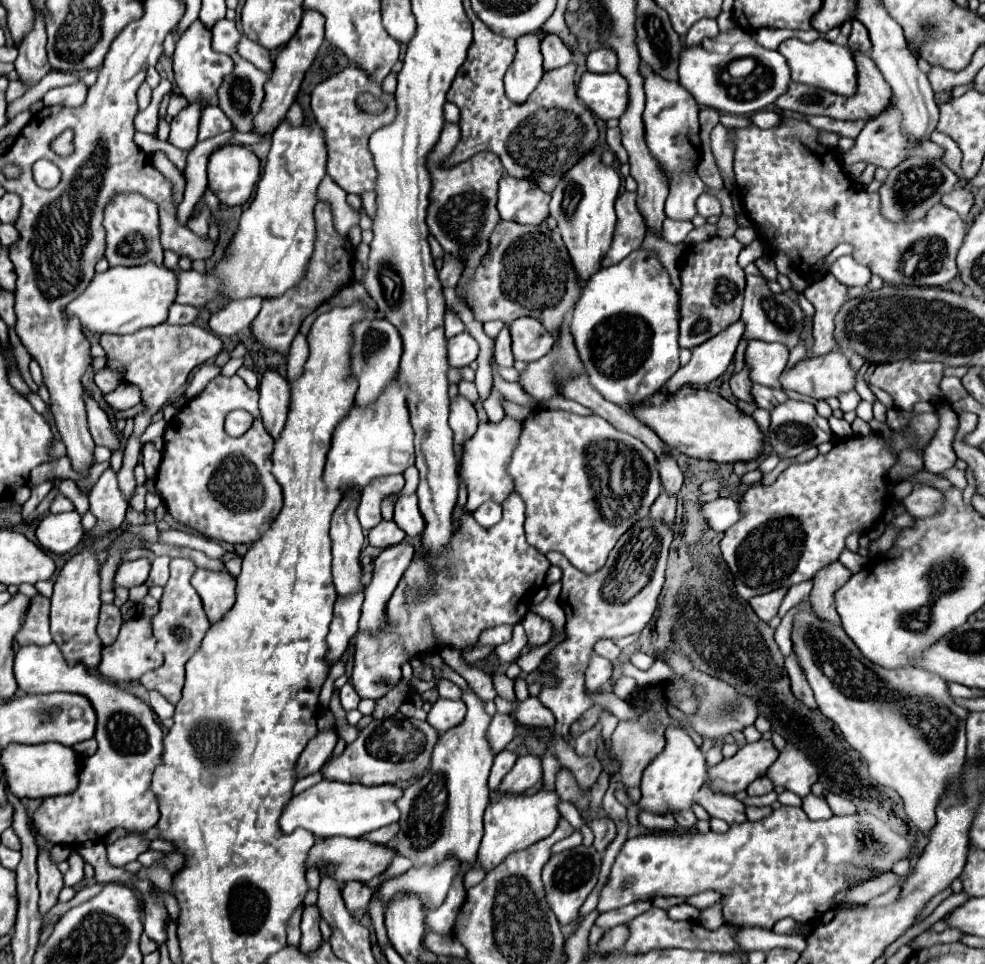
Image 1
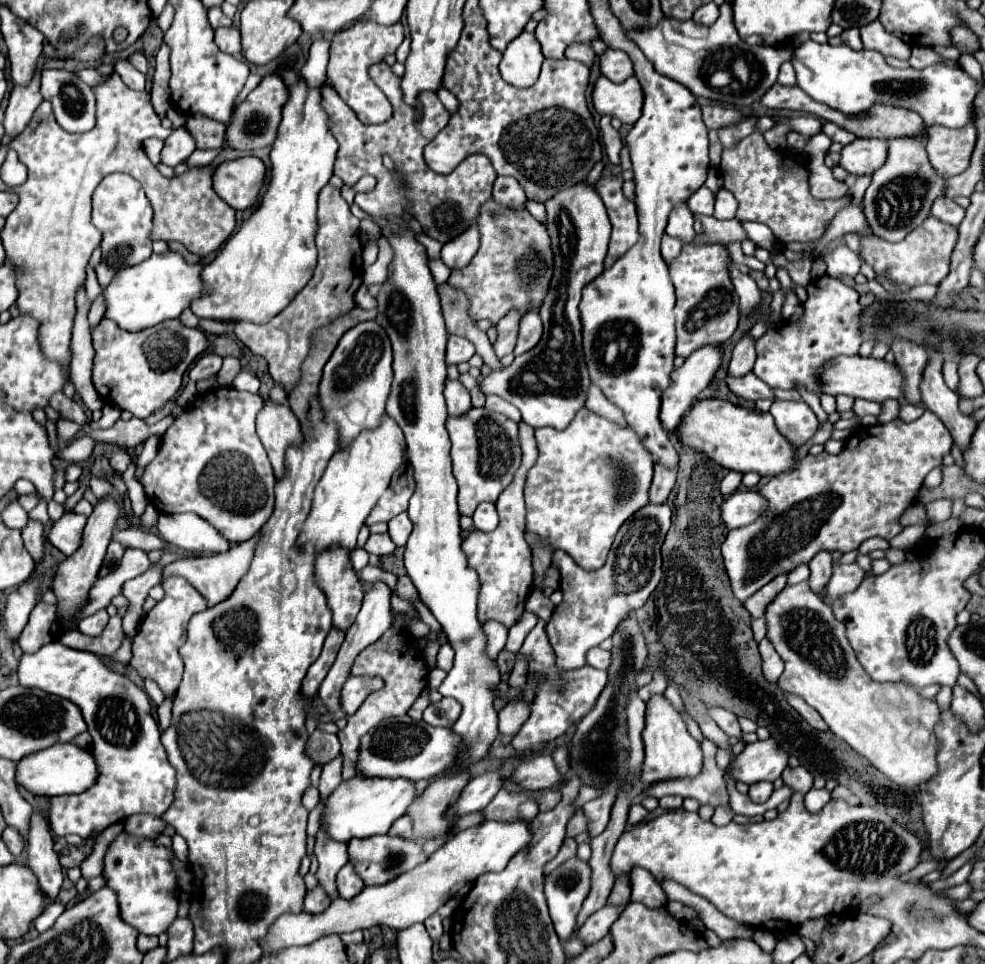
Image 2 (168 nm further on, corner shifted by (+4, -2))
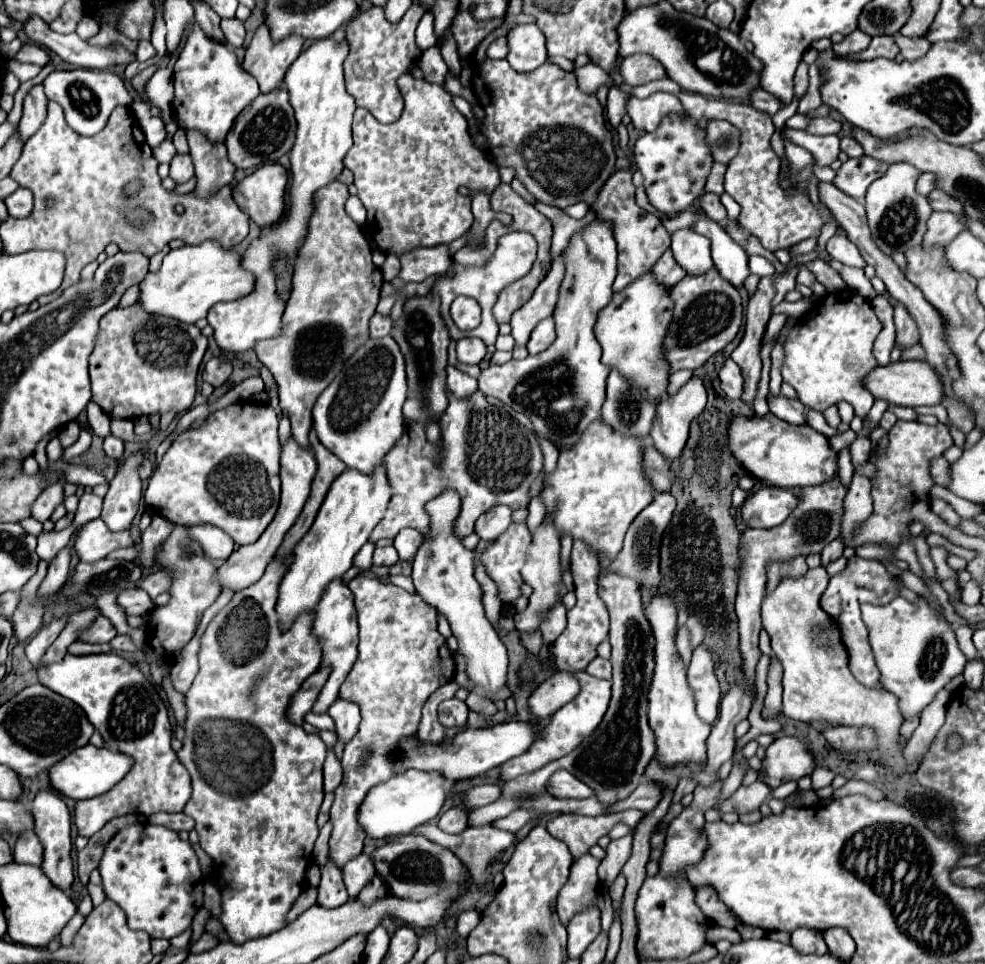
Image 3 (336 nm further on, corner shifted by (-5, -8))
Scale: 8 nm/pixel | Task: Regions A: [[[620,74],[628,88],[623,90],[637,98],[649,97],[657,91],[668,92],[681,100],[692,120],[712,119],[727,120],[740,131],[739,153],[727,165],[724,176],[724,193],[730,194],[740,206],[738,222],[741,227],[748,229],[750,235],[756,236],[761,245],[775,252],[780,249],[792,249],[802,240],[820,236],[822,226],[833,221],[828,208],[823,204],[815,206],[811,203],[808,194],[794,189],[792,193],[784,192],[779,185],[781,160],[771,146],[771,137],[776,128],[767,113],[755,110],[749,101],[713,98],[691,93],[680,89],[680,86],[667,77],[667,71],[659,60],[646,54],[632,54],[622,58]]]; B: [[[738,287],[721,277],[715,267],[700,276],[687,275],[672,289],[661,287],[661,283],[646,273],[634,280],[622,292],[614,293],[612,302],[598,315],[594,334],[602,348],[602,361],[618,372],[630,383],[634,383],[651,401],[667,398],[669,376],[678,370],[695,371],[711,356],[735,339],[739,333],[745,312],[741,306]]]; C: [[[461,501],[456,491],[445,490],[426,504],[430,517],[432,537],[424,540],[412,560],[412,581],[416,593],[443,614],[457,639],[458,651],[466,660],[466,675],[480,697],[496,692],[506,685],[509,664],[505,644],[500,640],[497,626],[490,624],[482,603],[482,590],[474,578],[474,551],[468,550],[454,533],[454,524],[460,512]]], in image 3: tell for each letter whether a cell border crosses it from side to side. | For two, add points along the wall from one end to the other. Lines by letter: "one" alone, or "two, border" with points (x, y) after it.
A: two, border (666, 77), (647, 83), (628, 87)
B: two, border (669, 289), (671, 319), (663, 338), (662, 356), (670, 373)
C: one

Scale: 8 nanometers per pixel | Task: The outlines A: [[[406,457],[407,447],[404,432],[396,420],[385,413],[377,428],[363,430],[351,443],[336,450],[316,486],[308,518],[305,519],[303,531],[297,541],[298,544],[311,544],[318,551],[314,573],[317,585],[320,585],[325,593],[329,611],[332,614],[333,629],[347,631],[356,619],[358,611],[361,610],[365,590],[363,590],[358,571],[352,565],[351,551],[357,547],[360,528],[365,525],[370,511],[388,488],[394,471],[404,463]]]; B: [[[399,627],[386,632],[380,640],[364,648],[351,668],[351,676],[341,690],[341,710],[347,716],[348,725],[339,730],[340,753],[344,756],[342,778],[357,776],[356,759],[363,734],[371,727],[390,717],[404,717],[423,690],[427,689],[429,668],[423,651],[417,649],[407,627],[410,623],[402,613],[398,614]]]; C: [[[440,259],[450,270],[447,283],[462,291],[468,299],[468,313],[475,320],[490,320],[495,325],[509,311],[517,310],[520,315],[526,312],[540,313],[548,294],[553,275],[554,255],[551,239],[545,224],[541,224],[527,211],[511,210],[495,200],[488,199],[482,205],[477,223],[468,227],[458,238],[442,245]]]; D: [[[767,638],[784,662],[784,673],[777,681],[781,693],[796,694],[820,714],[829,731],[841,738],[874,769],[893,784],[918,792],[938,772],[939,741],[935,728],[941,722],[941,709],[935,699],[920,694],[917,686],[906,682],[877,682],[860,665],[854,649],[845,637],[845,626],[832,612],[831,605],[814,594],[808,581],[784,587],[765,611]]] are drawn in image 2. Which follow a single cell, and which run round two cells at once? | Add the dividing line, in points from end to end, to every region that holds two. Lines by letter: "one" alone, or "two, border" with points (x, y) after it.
A: two, border (350, 551), (342, 547), (329, 547), (318, 552)
B: two, border (351, 675), (378, 676), (383, 686), (372, 691), (348, 716)
C: two, border (477, 223), (476, 226), (479, 234), (478, 249), (466, 265), (451, 270)
D: one

